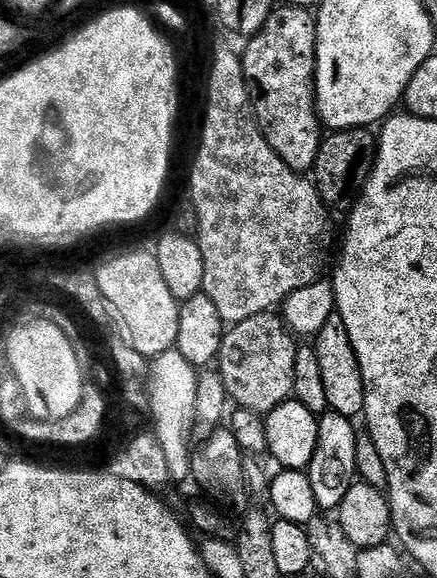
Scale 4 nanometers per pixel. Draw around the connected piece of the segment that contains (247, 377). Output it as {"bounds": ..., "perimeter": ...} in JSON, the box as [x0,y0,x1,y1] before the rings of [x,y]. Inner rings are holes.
{"bounds":[221,315,298,414],"perimeter":[[[278,315],[254,316],[234,325],[224,335],[221,353],[228,397],[238,407],[258,414],[269,413],[292,399],[297,388],[293,370],[298,348],[291,328]]]}

